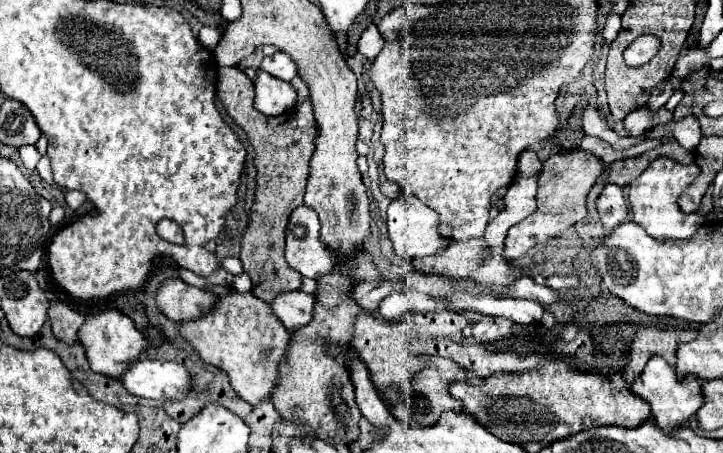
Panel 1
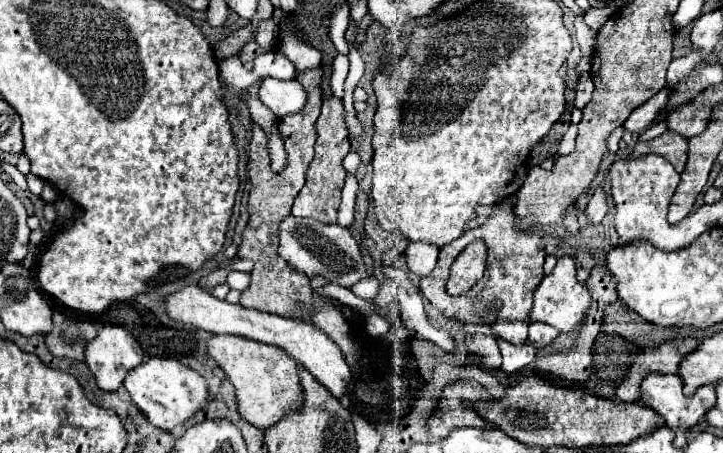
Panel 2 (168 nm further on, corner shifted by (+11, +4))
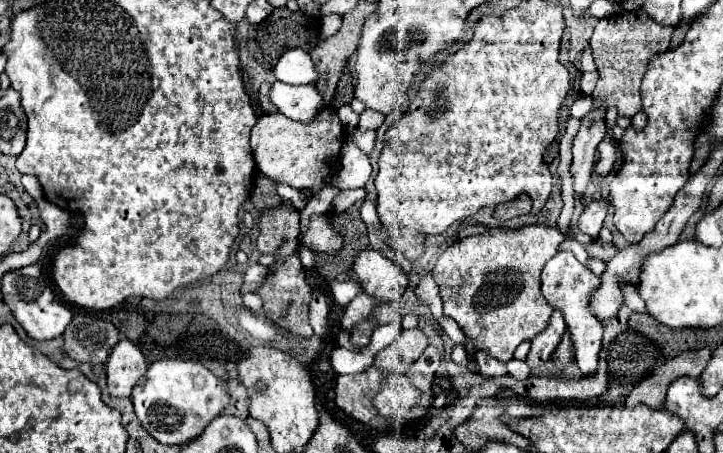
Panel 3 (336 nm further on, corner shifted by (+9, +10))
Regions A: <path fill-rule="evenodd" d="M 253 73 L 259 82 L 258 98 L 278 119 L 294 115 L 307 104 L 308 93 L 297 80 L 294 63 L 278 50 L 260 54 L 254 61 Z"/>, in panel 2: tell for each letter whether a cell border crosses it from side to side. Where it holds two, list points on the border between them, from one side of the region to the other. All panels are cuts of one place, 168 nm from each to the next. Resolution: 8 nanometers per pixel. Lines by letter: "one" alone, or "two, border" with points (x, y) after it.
A: two, border (296, 78), (281, 80), (266, 76), (262, 80)

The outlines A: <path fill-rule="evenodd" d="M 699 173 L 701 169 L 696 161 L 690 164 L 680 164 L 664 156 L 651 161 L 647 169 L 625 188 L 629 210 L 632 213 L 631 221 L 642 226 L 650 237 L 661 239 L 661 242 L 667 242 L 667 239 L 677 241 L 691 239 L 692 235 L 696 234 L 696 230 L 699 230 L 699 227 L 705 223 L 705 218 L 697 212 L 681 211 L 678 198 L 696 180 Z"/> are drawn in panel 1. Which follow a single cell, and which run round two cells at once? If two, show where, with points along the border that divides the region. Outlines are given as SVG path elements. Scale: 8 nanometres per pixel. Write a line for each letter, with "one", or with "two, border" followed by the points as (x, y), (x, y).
A: one

